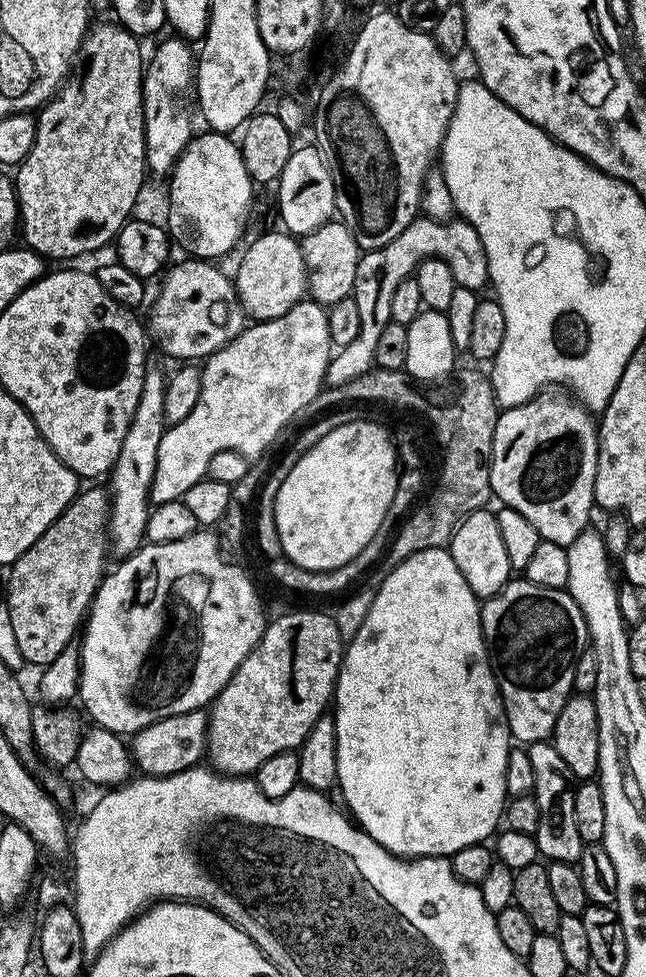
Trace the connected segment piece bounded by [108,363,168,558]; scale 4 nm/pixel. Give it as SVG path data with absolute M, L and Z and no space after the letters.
M149 363L144 370L142 394L138 398L130 430L126 430L126 438L122 438L122 450L118 450L118 458L112 466L110 473L112 512L108 515L108 543L111 555L116 558L132 555L145 543L144 531L150 511L154 466L158 462L158 442L162 442L162 434L166 427L164 391L167 385L166 372L158 365Z

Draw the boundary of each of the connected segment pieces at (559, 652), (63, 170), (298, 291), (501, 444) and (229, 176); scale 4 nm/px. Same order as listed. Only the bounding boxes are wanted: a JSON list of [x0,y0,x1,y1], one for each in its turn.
[[480,578,589,746],[14,22,148,261],[234,230,308,322],[491,390,598,546],[166,130,254,262]]

